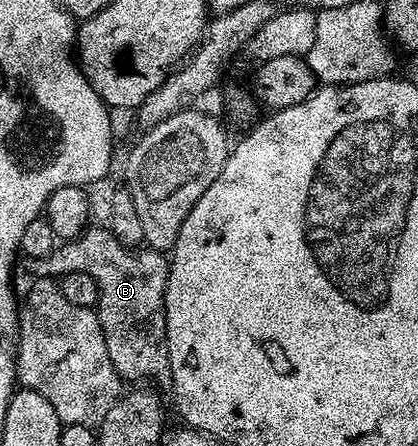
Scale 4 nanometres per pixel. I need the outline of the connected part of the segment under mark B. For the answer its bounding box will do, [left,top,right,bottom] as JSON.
[26,226,171,380]

